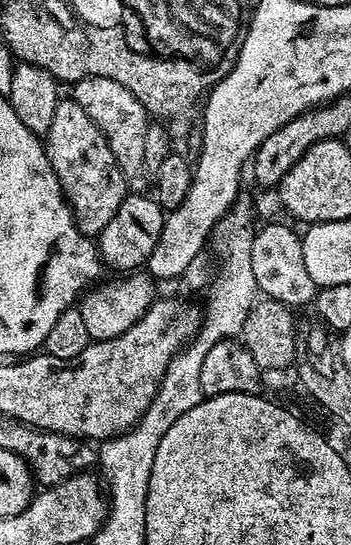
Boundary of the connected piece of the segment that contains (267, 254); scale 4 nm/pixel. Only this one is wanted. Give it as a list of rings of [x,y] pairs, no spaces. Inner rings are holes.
[[[267,224],[256,231],[251,247],[253,254],[253,278],[259,292],[266,299],[276,300],[292,310],[299,310],[302,304],[309,305],[316,299],[317,286],[305,270],[305,254],[300,233],[283,224]]]

